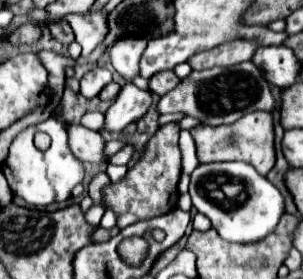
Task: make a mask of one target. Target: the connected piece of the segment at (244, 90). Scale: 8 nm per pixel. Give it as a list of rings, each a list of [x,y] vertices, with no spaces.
[[[242,62],[240,66],[232,66],[228,70],[216,66],[216,68],[192,72],[174,90],[164,94],[156,104],[158,114],[194,116],[200,120],[200,124],[208,124],[208,126],[232,124],[248,112],[254,110],[270,112],[272,108],[274,108],[274,98],[270,94],[268,82],[252,62]]]

